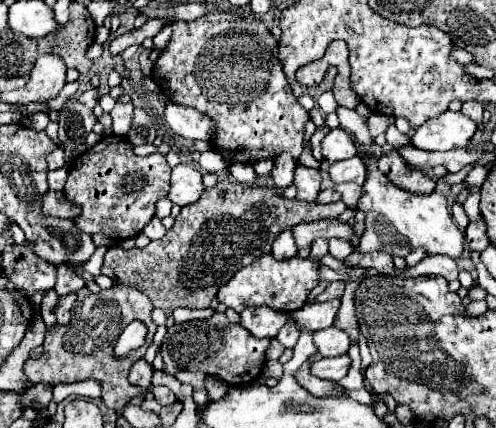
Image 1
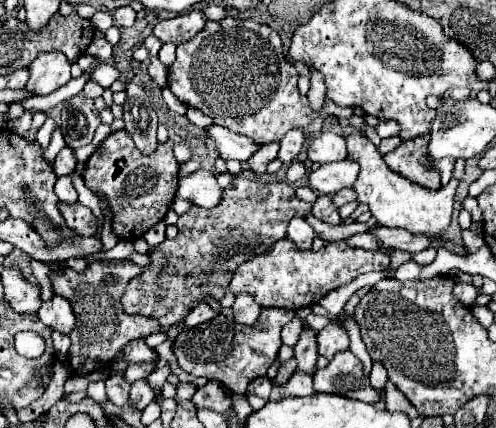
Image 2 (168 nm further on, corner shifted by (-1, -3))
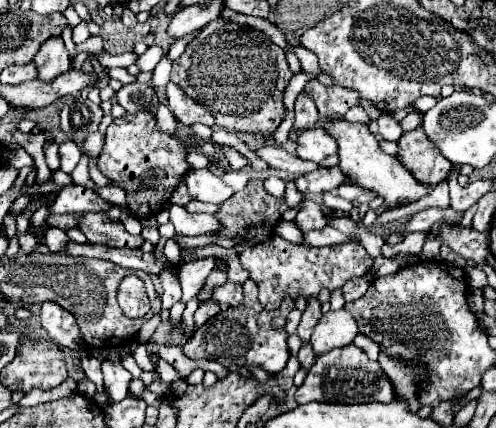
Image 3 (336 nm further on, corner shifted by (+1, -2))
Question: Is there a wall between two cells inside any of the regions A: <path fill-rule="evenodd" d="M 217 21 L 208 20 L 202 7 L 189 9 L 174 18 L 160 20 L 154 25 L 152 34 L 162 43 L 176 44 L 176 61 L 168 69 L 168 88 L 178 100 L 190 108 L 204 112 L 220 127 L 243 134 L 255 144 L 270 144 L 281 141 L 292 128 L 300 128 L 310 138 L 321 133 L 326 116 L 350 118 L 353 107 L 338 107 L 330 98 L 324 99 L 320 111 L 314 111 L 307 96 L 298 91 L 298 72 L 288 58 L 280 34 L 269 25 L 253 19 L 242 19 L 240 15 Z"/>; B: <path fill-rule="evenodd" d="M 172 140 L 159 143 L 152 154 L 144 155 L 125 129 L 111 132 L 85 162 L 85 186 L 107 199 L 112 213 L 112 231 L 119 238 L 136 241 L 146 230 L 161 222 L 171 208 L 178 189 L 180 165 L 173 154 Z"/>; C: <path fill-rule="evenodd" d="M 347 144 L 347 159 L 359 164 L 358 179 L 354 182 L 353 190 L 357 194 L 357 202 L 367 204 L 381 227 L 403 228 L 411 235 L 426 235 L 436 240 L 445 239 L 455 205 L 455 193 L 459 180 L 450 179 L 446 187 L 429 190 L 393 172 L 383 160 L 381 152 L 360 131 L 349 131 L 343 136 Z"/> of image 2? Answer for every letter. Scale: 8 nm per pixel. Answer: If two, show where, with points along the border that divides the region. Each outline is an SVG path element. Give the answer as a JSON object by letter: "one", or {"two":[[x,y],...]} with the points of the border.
{"A":{"two":[[208,20],[202,29],[177,46]]},"B":"one","C":"one"}

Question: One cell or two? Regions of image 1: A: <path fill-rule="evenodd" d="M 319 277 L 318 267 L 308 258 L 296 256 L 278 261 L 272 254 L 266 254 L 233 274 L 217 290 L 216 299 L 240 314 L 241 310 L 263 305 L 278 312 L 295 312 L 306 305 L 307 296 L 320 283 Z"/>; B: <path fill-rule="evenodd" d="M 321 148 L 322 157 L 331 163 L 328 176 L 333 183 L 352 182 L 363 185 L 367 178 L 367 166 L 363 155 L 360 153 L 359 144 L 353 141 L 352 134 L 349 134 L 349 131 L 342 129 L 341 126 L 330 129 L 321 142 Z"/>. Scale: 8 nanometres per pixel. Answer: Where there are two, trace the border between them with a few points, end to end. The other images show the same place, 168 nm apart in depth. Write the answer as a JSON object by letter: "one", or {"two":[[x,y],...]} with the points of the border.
{"A":"one","B":{"two":[[359,153],[342,160],[336,160],[331,164]]}}

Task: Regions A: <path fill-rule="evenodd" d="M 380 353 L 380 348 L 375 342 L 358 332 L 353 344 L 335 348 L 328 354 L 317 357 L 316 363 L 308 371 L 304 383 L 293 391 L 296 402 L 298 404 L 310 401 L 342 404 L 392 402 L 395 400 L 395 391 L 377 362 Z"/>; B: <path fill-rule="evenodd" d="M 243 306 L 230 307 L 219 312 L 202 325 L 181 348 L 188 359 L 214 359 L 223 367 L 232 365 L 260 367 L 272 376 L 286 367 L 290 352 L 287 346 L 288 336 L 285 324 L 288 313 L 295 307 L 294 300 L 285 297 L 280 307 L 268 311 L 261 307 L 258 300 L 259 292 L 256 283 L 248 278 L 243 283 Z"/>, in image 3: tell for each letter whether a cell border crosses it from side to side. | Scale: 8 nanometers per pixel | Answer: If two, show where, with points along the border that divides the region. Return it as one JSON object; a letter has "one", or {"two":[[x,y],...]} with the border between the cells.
{"A":{"two":[[352,344],[355,344],[369,360],[376,362]]},"B":"one"}

